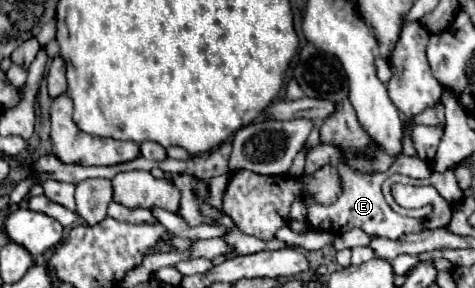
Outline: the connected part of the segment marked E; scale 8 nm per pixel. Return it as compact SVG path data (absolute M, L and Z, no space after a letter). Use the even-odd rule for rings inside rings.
M320 144L316 148L312 148L306 156L306 166L304 166L304 176L310 176L314 172L318 172L320 168L324 166L332 166L336 170L336 176L340 180L340 196L332 202L332 204L318 204L310 194L306 196L306 208L308 208L308 222L312 224L314 230L322 230L322 232L330 232L330 234L344 234L352 228L360 228L364 230L368 236L376 238L390 238L390 240L396 240L404 234L414 234L414 232L420 232L424 230L424 222L418 220L418 218L406 218L406 216L400 216L396 214L384 200L384 194L382 194L382 182L386 178L390 178L392 174L406 174L406 176L430 176L432 170L426 162L422 162L420 158L416 156L400 156L394 166L384 172L384 174L356 174L354 170L348 170L348 166L344 166L340 162L340 150L336 150L334 146L328 146L328 144Z

